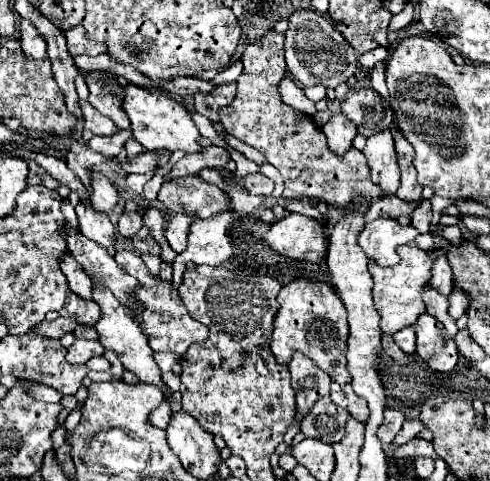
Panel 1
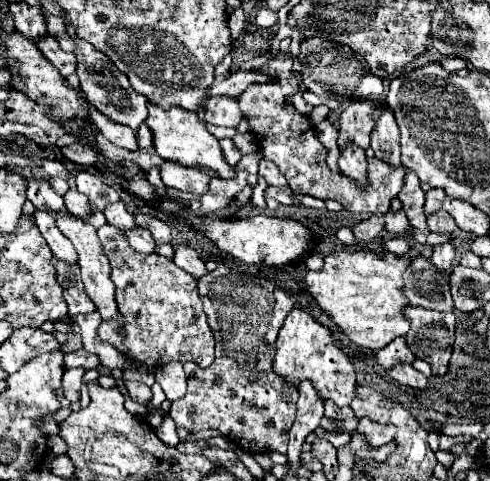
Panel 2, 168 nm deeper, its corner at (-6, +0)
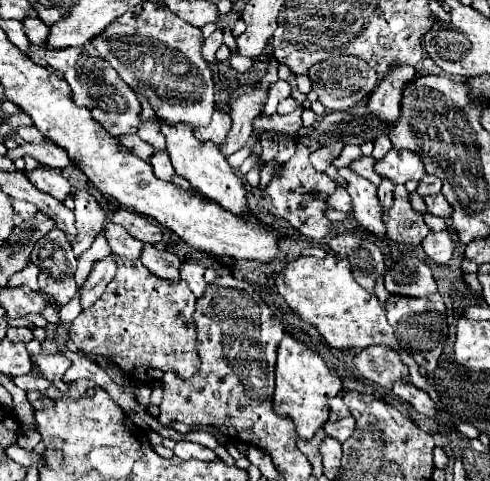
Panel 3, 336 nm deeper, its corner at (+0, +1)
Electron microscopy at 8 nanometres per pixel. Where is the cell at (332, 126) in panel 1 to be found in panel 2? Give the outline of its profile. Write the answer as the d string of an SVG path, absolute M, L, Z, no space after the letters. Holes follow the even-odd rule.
M345 147L339 155L339 169L343 175L353 179L357 187L367 187L367 157L361 147Z

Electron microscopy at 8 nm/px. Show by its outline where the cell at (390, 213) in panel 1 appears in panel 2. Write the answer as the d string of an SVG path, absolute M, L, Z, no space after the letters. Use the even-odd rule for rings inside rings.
M371 215L367 221L361 221L353 227L353 235L359 241L373 241L383 229L383 215Z

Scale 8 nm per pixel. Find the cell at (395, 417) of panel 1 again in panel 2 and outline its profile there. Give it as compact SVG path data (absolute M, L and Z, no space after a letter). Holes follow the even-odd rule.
M363 417L359 419L357 427L353 433L359 433L365 437L365 441L371 445L371 447L381 447L385 443L391 443L393 435L395 435L395 429L393 427L387 427L387 425L379 425L379 423L373 423L371 419Z

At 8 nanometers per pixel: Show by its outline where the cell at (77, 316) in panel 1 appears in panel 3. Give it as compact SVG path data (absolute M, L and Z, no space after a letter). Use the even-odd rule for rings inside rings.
M53 228L41 240L35 242L29 260L41 270L39 272L41 290L51 294L59 306L69 304L77 294L75 284L77 260L67 236L61 230Z

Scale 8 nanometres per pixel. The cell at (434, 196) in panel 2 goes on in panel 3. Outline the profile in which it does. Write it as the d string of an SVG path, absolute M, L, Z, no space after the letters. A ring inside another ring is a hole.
M425 174L423 180L419 182L419 188L417 188L417 194L419 196L429 196L429 194L439 194L441 192L441 180L437 176L429 176Z

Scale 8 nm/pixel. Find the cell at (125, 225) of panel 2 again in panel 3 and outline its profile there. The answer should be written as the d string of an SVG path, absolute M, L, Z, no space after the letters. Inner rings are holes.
M107 222L103 226L103 234L111 246L111 250L121 256L121 258L127 258L127 260L137 260L139 258L139 252L143 248L143 242L139 242L137 238L129 236L127 230L123 226L115 226L113 222Z

